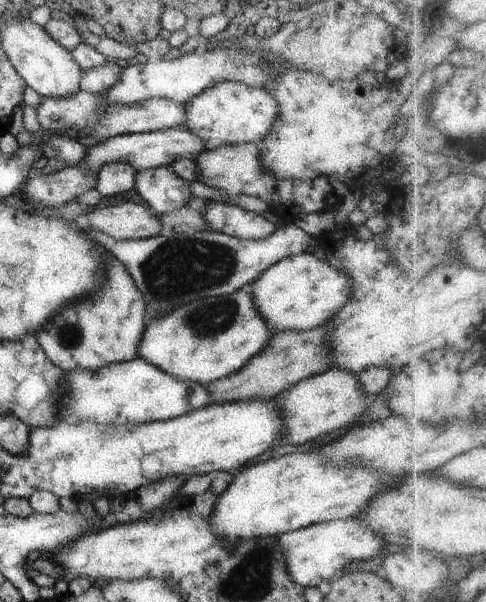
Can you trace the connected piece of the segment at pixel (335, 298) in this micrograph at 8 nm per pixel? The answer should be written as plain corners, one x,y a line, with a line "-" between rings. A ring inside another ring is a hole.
303,252
279,260
266,269
247,288
255,307
271,331
305,331
323,326
351,298
352,280
348,275
317,259
312,253

